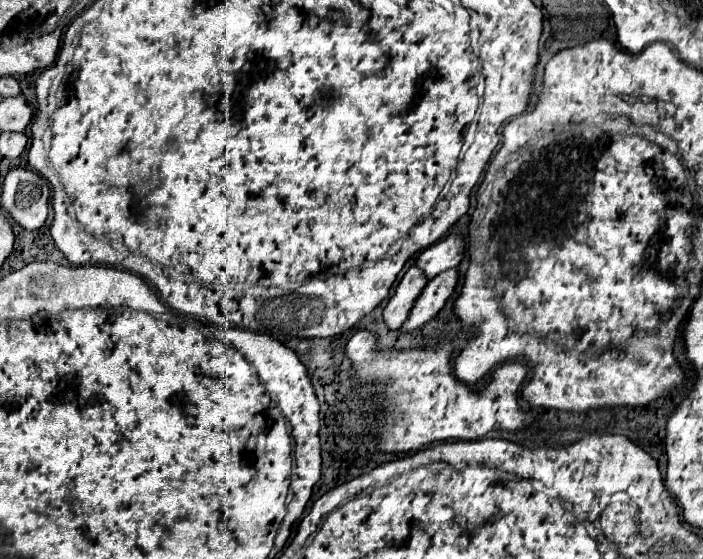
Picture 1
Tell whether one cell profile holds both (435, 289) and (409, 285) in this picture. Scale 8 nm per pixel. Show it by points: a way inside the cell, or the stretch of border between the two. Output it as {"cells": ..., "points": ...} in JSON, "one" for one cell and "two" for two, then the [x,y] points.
{"cells":"two","points":[[399,330],[407,320],[416,298],[420,295],[422,288],[424,288],[428,280]]}

